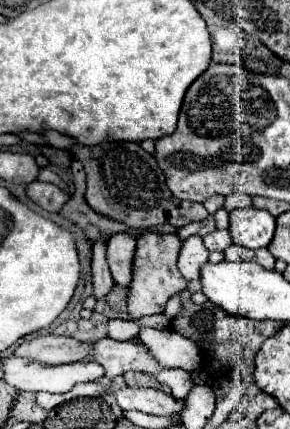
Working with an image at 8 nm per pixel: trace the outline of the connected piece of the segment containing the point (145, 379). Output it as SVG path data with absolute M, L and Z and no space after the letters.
M128 371L123 374L124 380L128 386L140 386L146 388L156 388L164 391L166 394L171 393L170 388L162 385L148 374L142 372Z

